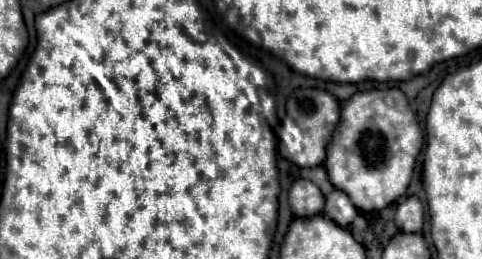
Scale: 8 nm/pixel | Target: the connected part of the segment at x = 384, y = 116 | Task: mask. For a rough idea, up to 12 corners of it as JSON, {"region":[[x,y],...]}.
{"region":[[399,88],[357,92],[327,178],[363,212],[405,194],[423,132]]}

